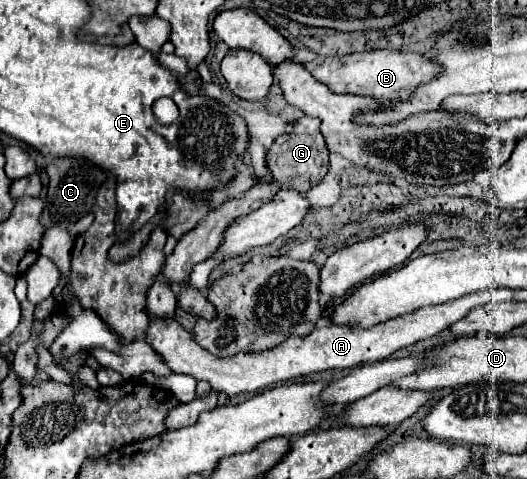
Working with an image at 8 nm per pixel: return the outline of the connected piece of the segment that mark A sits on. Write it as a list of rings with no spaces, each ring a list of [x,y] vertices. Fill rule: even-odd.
[[[476,292],[470,296],[462,296],[458,300],[440,304],[440,306],[428,306],[420,308],[416,312],[390,318],[386,322],[374,324],[370,328],[354,326],[336,326],[330,324],[328,328],[316,328],[306,340],[302,338],[290,338],[286,344],[280,344],[278,348],[272,348],[270,352],[258,352],[258,356],[246,356],[238,354],[232,358],[220,358],[210,352],[206,352],[202,346],[196,344],[190,332],[186,332],[176,320],[170,322],[150,322],[146,342],[156,348],[156,352],[166,360],[168,368],[172,372],[194,376],[196,380],[206,380],[216,392],[226,392],[228,396],[236,396],[242,392],[256,392],[262,388],[268,388],[276,382],[292,380],[298,376],[308,376],[314,372],[324,372],[330,368],[354,368],[366,362],[380,362],[386,360],[390,354],[394,354],[400,348],[412,346],[418,340],[430,338],[442,330],[446,330],[450,324],[464,318],[472,308],[482,306],[490,298],[490,292]]]

